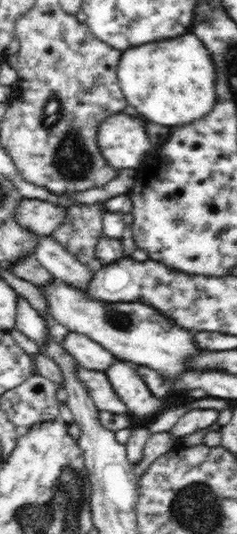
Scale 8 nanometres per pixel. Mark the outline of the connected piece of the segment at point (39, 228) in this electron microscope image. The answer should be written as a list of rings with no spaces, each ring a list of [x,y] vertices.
[[[23,198],[17,209],[19,226],[27,227],[39,237],[51,236],[65,216],[66,207],[37,198]]]

